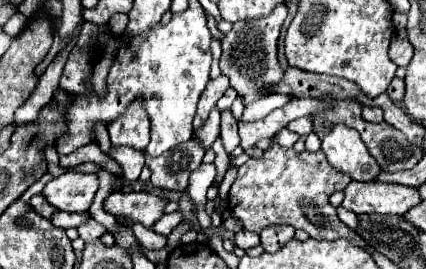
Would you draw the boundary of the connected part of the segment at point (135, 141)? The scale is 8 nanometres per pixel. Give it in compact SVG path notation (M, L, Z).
M142 101L128 105L126 113L108 125L112 147L128 145L136 151L144 151L150 141L150 123Z

